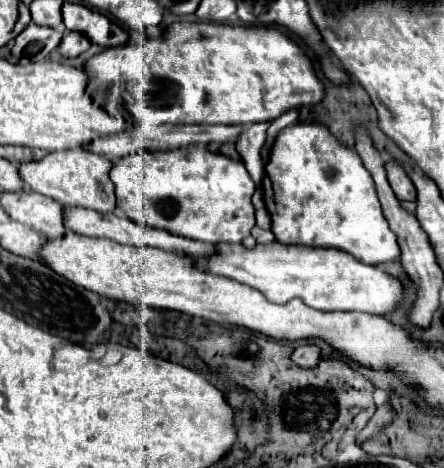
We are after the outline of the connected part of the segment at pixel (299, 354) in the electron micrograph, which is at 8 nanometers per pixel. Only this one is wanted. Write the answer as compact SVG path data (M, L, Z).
M315 344L297 346L293 352L293 362L297 362L299 366L305 366L305 368L315 366L319 360L321 360L321 348Z

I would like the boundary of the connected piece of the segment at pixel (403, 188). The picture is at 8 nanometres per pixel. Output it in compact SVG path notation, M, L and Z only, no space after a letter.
M389 160L385 164L385 168L387 168L387 178L389 178L389 184L391 184L395 196L399 200L415 200L415 196L417 196L415 186L413 186L411 178L407 176L407 172L403 170L403 166L395 160Z

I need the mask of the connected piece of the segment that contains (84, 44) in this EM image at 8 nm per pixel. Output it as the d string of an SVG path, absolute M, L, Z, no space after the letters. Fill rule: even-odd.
M67 32L59 44L59 54L65 58L77 58L79 54L83 54L87 48L91 46L91 42L77 32Z

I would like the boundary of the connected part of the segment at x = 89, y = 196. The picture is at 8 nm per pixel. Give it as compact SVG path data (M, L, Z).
M63 150L63 152L51 152L41 160L21 162L19 172L23 182L43 194L59 202L61 206L83 206L91 210L101 212L113 212L115 210L115 194L113 194L113 182L109 178L113 162L105 156L91 154L87 150Z

